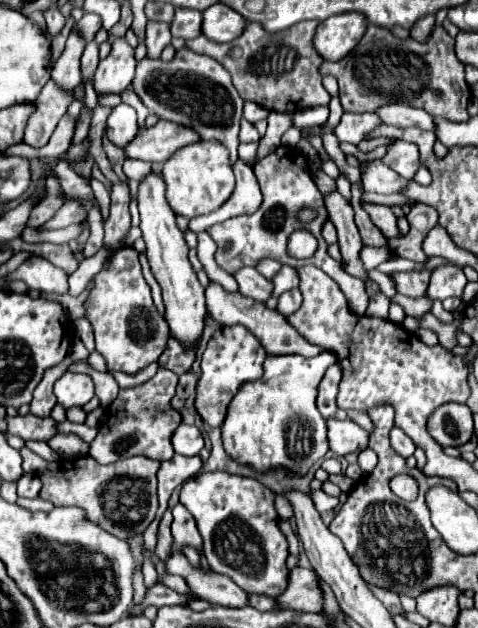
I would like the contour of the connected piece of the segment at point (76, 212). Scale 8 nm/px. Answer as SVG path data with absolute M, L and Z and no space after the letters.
M68 200L52 220L48 220L42 228L50 230L50 228L66 228L70 224L82 224L86 220L86 208L82 208L82 204L78 204L76 200Z

